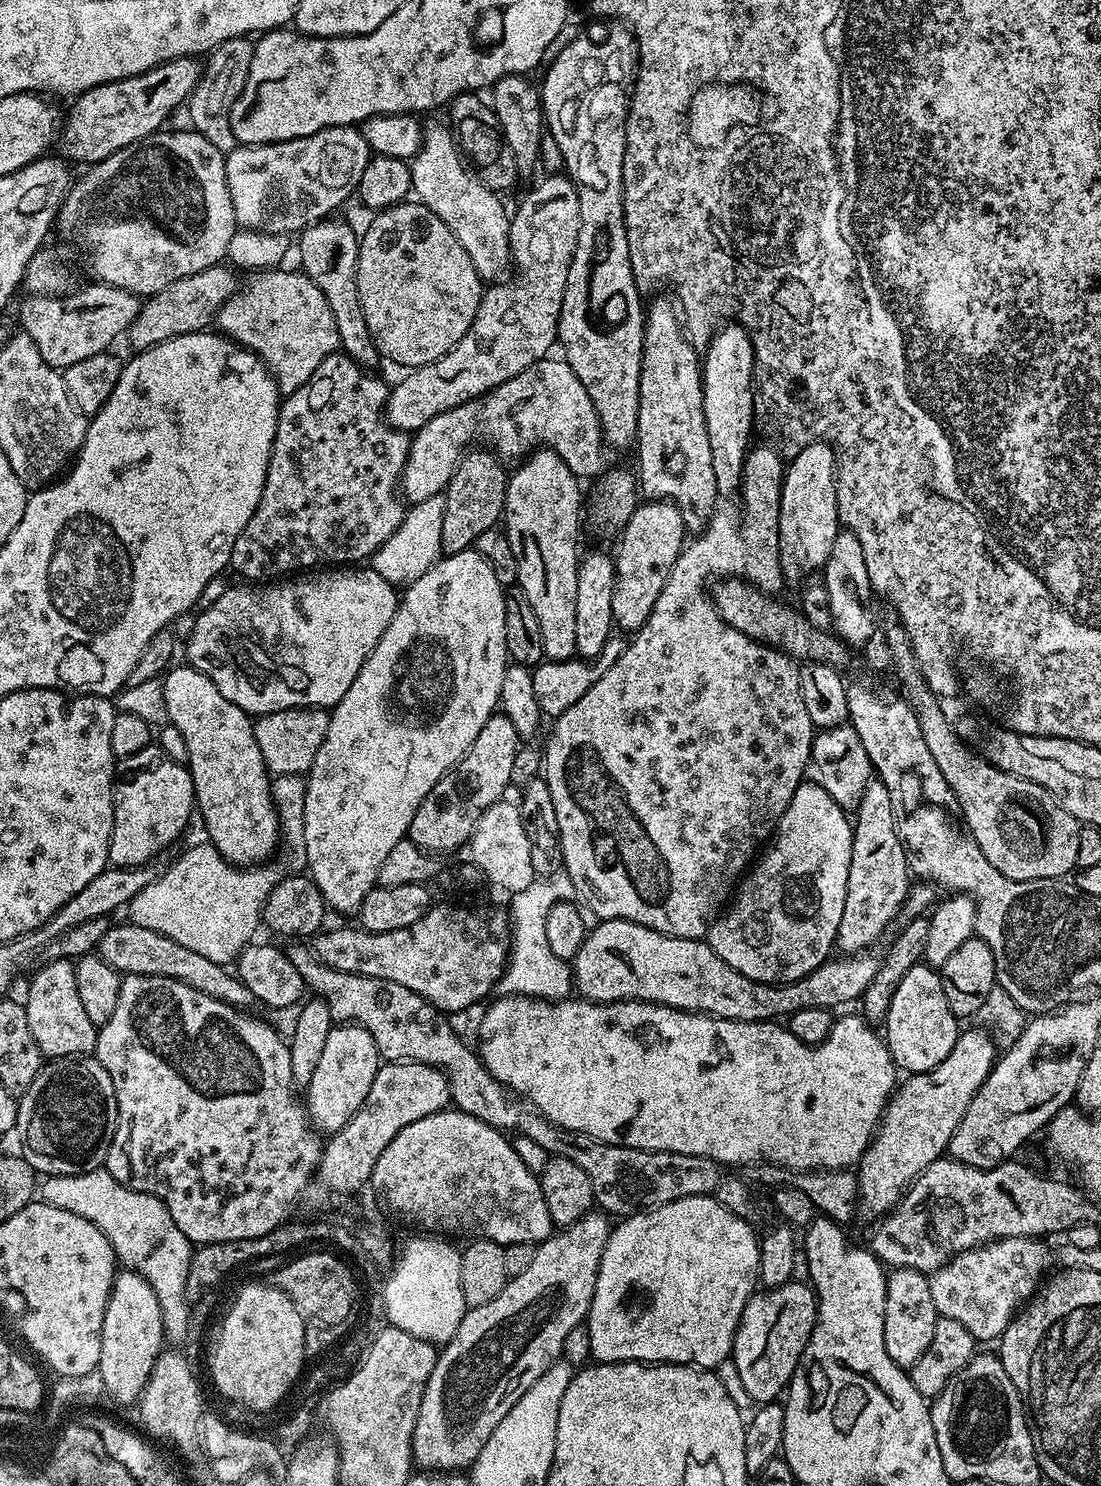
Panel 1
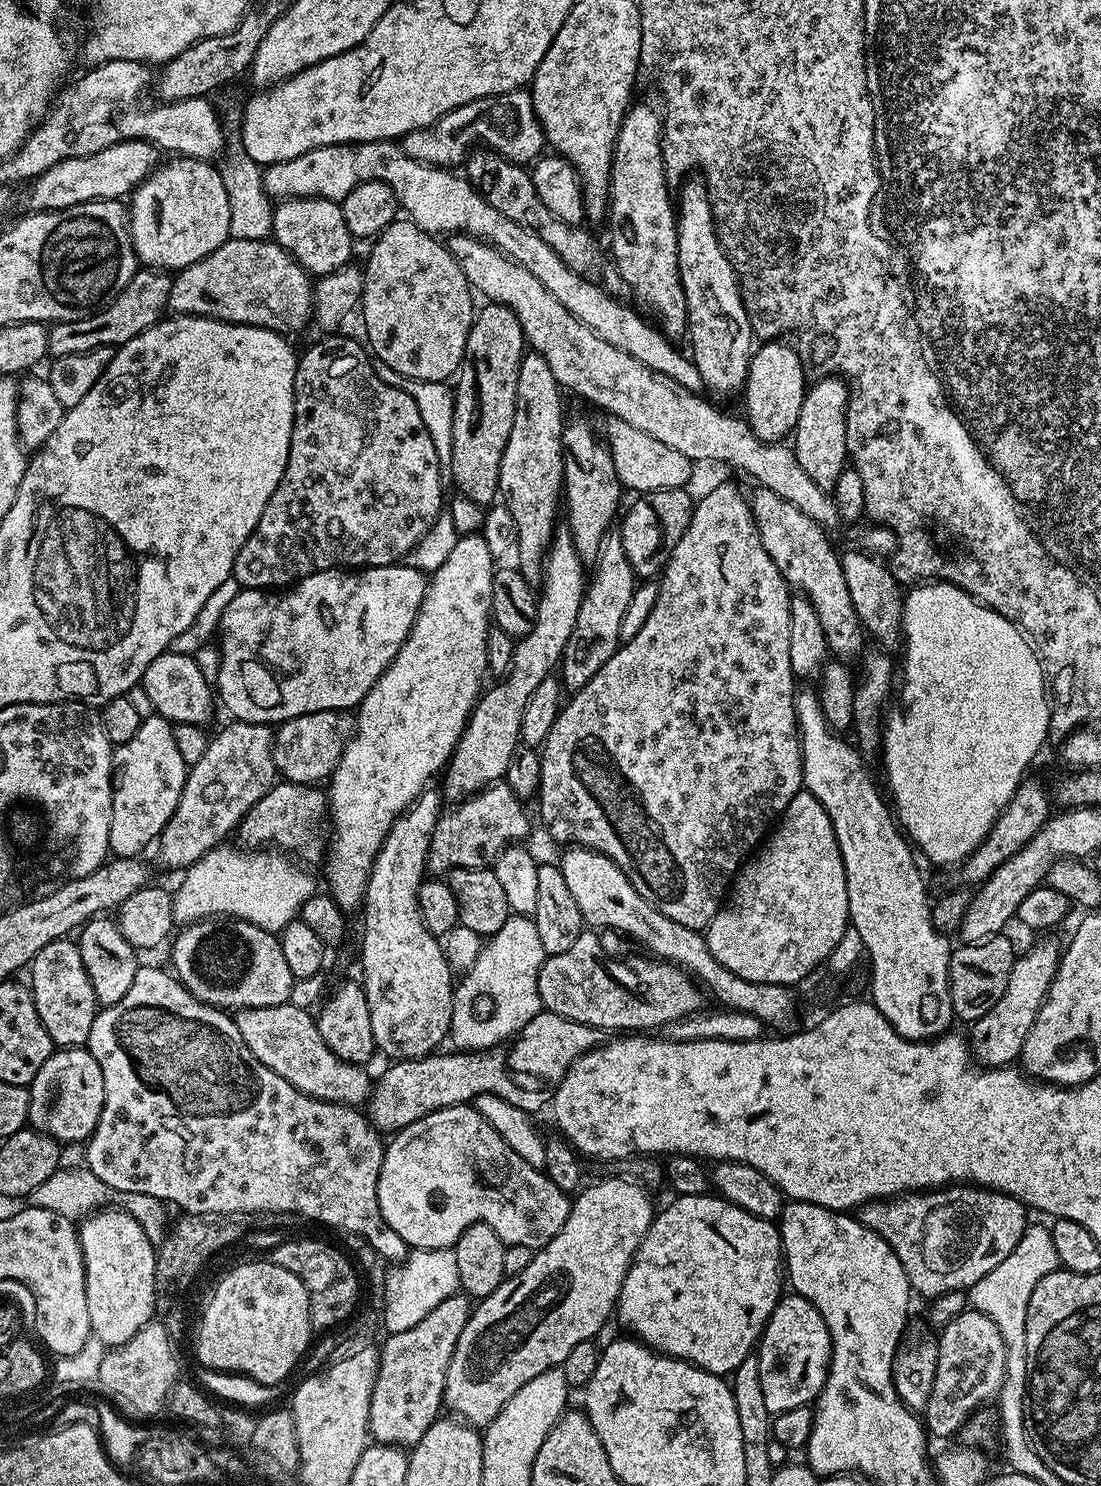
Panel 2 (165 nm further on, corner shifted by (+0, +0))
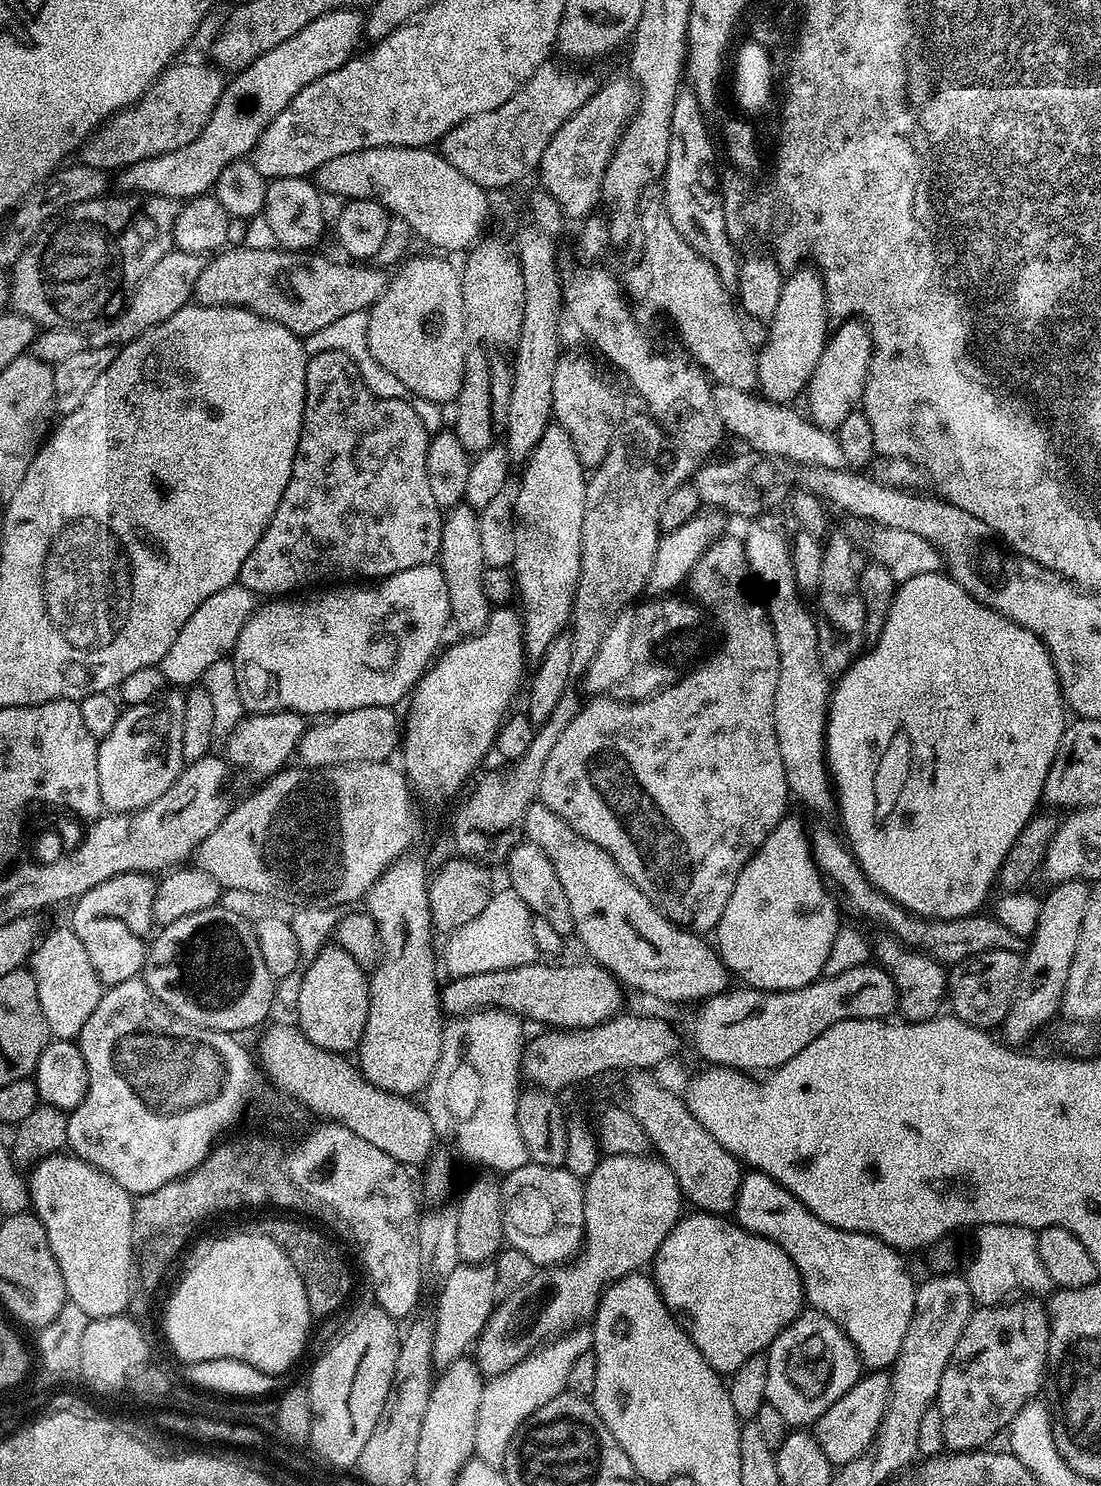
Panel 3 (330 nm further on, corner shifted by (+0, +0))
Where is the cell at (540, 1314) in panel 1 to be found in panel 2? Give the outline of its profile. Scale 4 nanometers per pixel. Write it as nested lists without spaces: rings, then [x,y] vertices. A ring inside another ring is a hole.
[[[612,1176],[609,1180],[600,1180],[597,1184],[590,1185],[589,1188],[587,1186],[581,1187],[571,1201],[569,1217],[566,1218],[562,1228],[558,1230],[557,1236],[533,1255],[530,1266],[526,1266],[526,1270],[522,1270],[522,1274],[505,1278],[498,1286],[498,1290],[494,1290],[494,1294],[483,1297],[473,1307],[472,1313],[468,1315],[466,1326],[462,1326],[462,1334],[458,1334],[458,1346],[454,1346],[454,1358],[450,1358],[450,1370],[446,1370],[444,1404],[447,1411],[448,1408],[452,1411],[449,1413],[455,1414],[461,1421],[467,1422],[477,1429],[483,1430],[487,1428],[490,1422],[494,1422],[494,1418],[498,1418],[502,1406],[506,1406],[506,1402],[510,1402],[510,1398],[514,1398],[514,1394],[518,1394],[518,1390],[522,1390],[522,1386],[526,1386],[526,1382],[530,1382],[530,1378],[538,1378],[538,1374],[542,1374],[546,1370],[561,1367],[566,1354],[570,1354],[570,1350],[574,1350],[574,1346],[578,1346],[578,1342],[596,1340],[599,1337],[599,1332],[604,1328],[604,1323],[608,1319],[610,1321],[613,1319],[616,1310],[616,1300],[622,1290],[622,1282],[632,1265],[632,1255],[638,1250],[646,1230],[652,1224],[654,1215],[652,1200],[648,1197],[651,1196],[649,1189],[635,1179],[627,1179],[623,1180],[620,1176]]]

